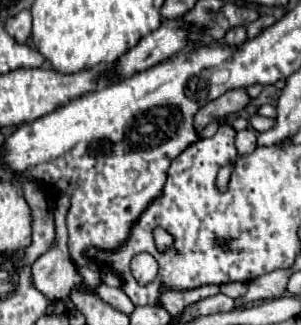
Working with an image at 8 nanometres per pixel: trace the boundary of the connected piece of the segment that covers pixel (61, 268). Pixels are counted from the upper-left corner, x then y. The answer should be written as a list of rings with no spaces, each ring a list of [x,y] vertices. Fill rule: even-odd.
[[[67,195],[57,199],[53,207],[57,243],[33,263],[33,283],[49,299],[65,299],[75,285],[79,285],[79,275],[75,275],[75,265],[67,251],[67,225],[65,213],[69,207]]]

